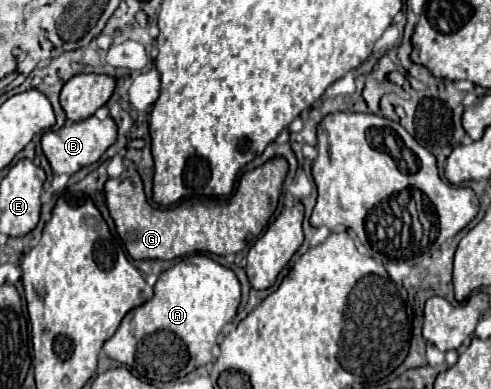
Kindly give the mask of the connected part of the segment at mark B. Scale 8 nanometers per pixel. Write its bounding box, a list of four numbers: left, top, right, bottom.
[40,116,116,176]

